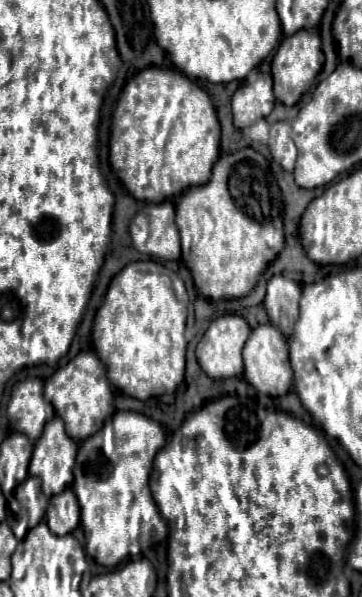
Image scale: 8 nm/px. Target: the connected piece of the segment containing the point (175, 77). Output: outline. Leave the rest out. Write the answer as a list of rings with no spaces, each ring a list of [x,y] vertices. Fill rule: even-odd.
[[[149,67],[149,69],[139,71],[133,79],[129,79],[119,95],[119,101],[117,101],[117,107],[113,113],[109,161],[111,161],[113,171],[125,185],[125,189],[137,201],[161,203],[165,199],[179,196],[193,185],[203,185],[205,181],[209,181],[213,163],[219,157],[219,135],[221,135],[221,129],[219,129],[217,113],[211,103],[211,97],[204,89],[195,85],[193,80],[179,71]]]

